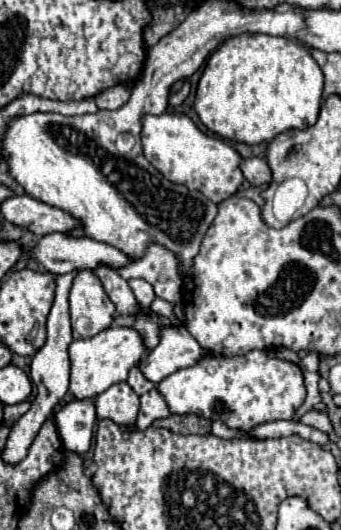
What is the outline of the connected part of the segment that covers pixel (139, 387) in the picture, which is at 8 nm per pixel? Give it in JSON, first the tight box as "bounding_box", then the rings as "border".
{"bounding_box":[126,365,154,395],"border":[[[134,365],[134,367],[130,369],[130,375],[128,375],[126,381],[128,381],[128,385],[130,385],[138,395],[144,395],[144,393],[148,393],[148,391],[154,387],[152,381],[146,381],[146,377],[142,377],[140,365]]]}

